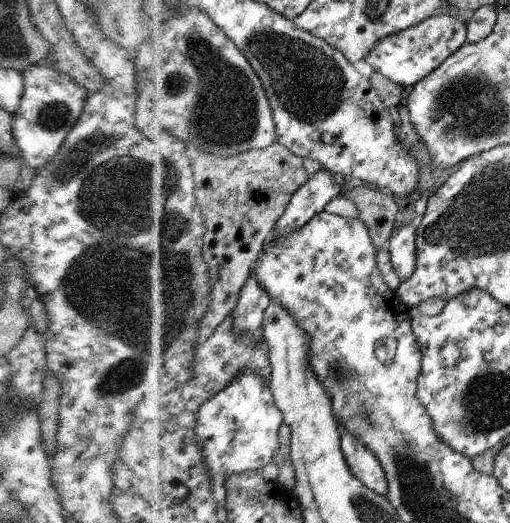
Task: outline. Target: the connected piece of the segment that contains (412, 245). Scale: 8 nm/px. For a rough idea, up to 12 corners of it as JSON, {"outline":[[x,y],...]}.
{"outline":[[402,225],[390,241],[400,283],[416,269],[416,231]]}

